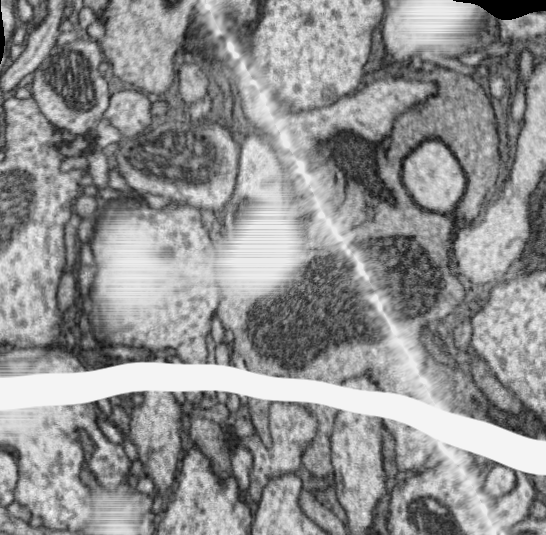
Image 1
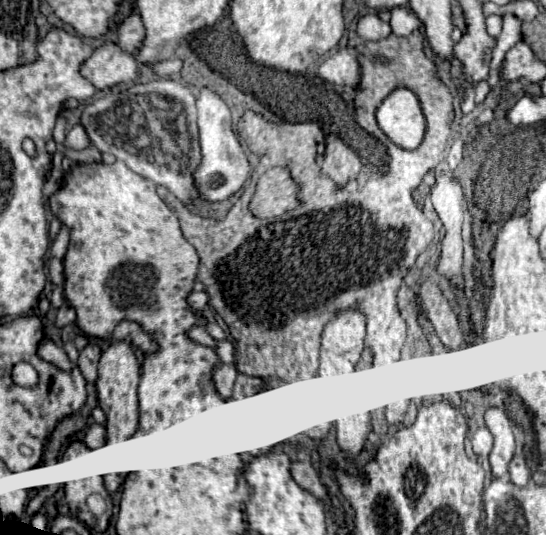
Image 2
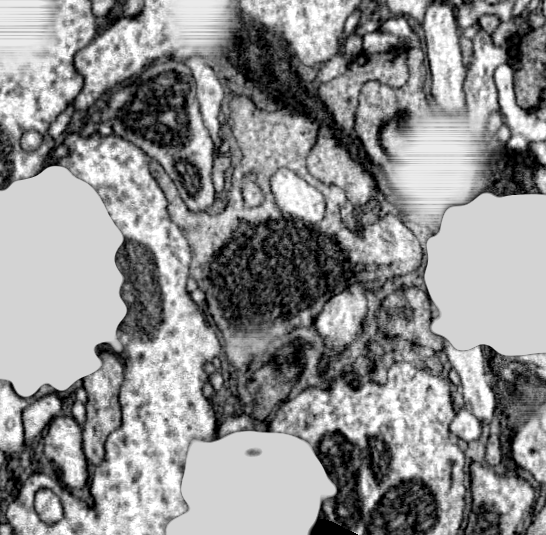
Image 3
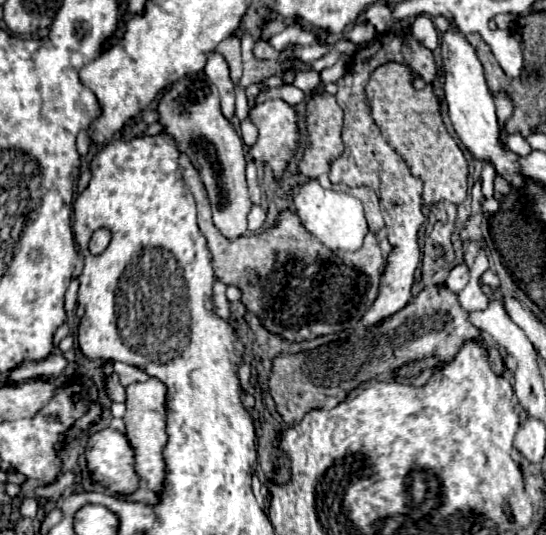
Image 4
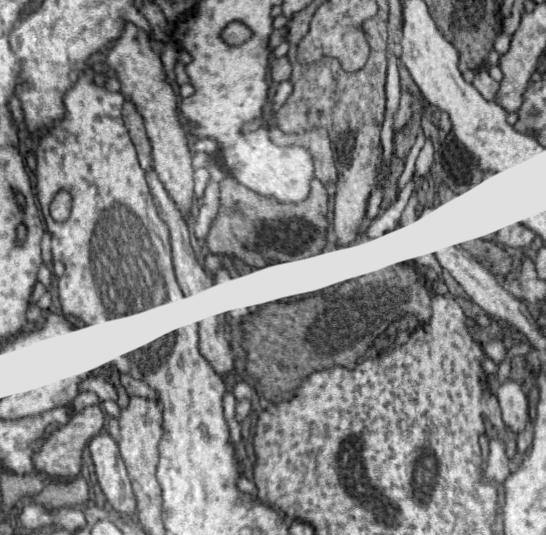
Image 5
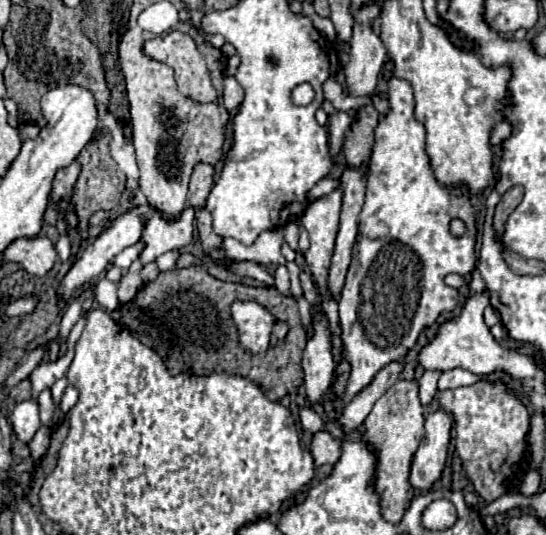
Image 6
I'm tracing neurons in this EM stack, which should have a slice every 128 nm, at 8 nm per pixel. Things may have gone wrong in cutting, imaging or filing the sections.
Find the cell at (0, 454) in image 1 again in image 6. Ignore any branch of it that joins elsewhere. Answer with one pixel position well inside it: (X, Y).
(462, 343)

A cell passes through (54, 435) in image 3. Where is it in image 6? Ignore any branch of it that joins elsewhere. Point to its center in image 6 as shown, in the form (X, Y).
(427, 464)

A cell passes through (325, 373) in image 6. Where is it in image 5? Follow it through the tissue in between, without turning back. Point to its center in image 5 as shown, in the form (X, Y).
(194, 282)

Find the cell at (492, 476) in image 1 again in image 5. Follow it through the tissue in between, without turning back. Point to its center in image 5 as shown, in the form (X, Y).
(514, 403)

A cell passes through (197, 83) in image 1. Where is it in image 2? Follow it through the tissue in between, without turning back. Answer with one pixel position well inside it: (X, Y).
(132, 32)

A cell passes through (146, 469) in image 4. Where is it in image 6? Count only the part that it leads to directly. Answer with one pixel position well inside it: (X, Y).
(393, 428)

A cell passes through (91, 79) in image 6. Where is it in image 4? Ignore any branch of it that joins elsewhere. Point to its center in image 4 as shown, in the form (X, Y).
(537, 98)

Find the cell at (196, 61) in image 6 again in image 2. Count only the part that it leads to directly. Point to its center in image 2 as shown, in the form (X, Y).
(277, 280)

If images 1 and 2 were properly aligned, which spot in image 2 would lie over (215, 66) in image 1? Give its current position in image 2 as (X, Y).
(169, 44)

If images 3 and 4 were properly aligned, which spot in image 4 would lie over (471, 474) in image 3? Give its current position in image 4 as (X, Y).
(534, 490)

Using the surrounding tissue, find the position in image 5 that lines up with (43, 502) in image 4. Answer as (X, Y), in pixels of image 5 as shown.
(54, 512)

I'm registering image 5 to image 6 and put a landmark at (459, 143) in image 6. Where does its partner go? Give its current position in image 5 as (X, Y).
(40, 115)

